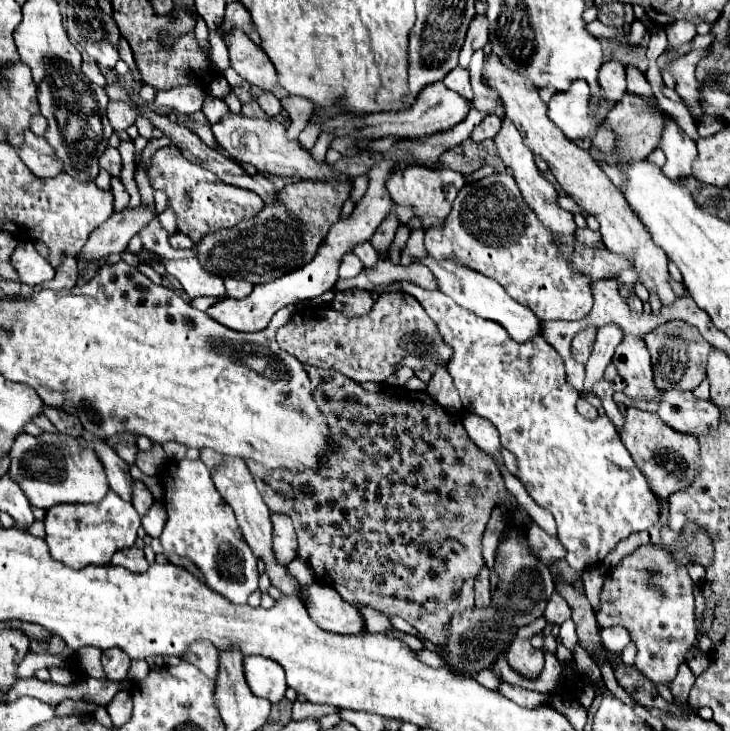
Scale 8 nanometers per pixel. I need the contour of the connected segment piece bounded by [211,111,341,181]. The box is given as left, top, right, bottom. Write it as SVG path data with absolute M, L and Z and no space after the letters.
M227 113L221 117L215 125L211 125L213 137L217 145L221 145L225 151L231 153L239 163L251 163L253 167L259 169L259 173L273 173L273 175L295 175L301 179L313 179L313 181L331 181L331 179L341 179L331 171L331 167L323 161L317 163L305 151L299 141L289 141L285 137L285 125L275 121L275 119L251 119L235 113Z

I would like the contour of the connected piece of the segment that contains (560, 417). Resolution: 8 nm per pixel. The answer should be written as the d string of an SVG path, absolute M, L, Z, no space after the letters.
M399 281L399 285L423 305L427 315L437 323L447 345L453 349L447 369L461 395L463 409L485 417L495 425L501 445L517 457L517 479L525 485L529 497L555 517L559 541L567 549L567 561L575 571L581 573L589 565L603 561L621 539L629 537L631 533L647 531L657 523L659 501L649 491L645 477L633 463L625 445L619 441L613 423L607 417L587 421L575 411L579 391L567 381L563 359L543 337L535 337L535 341L525 343L511 341L499 323L469 313L451 301L451 297L439 291L425 291L407 281Z

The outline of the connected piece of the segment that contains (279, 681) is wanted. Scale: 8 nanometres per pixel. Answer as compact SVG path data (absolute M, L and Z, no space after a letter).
M259 655L245 657L245 679L255 695L265 697L271 703L279 703L285 697L285 671L271 659Z

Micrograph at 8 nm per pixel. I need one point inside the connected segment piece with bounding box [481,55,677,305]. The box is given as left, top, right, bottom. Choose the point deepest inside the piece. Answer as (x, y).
(576, 171)

